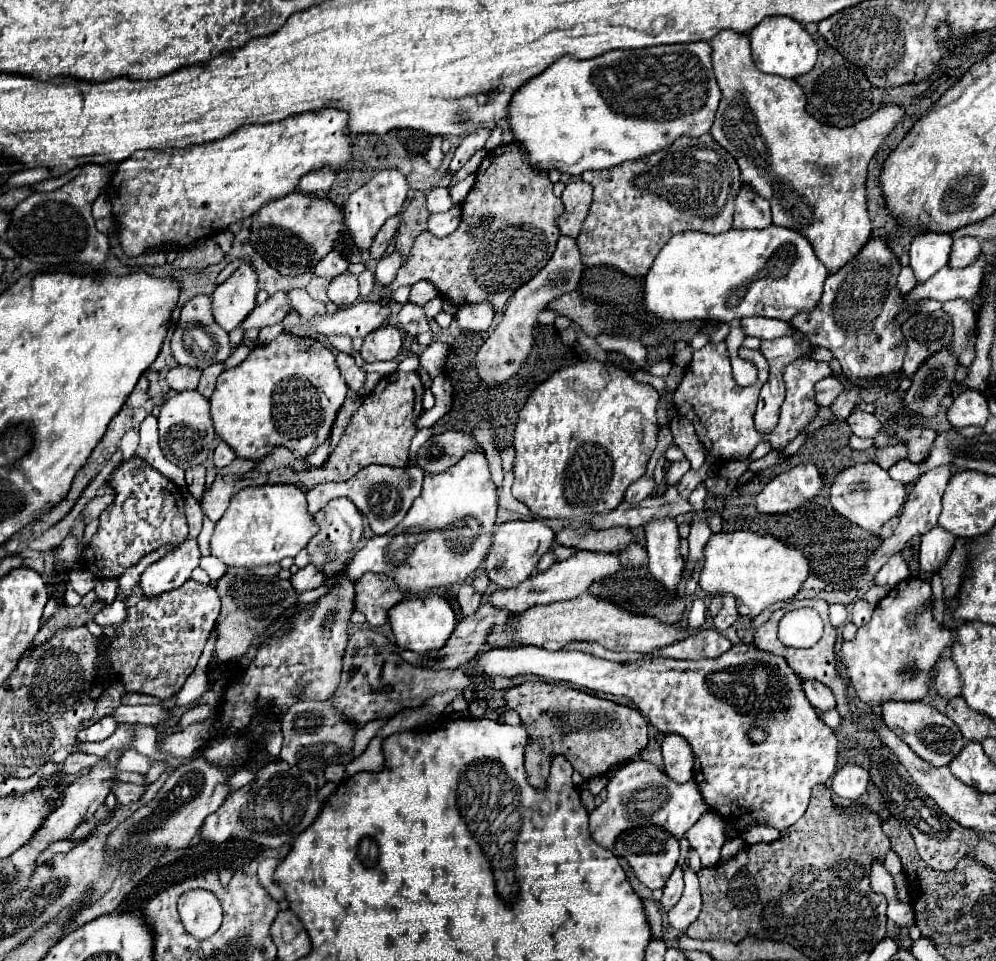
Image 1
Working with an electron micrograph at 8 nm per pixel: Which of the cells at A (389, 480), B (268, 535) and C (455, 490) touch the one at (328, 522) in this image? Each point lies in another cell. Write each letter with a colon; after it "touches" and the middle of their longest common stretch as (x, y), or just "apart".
A: touches (350, 501)
B: touches (315, 533)
C: touches (345, 567)

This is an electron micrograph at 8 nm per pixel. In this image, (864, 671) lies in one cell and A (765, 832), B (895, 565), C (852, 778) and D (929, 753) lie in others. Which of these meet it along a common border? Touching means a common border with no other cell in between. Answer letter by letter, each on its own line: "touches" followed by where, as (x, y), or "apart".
A: apart
B: touches (900, 582)
C: apart
D: touches (901, 700)

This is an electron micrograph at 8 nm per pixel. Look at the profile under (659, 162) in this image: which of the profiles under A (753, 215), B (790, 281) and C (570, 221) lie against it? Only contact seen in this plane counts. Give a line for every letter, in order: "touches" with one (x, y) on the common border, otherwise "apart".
A: touches (733, 204)
B: touches (677, 233)
C: touches (588, 206)

